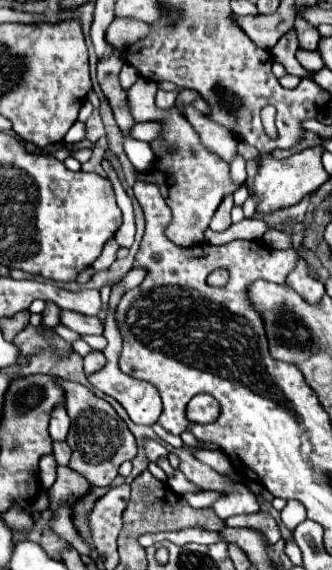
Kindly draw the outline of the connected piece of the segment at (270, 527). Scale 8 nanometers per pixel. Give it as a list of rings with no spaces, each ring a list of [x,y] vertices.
[[[268,512],[260,514],[246,514],[246,516],[232,516],[225,520],[227,527],[231,528],[256,528],[266,534],[270,544],[276,544],[280,540],[280,530],[276,520]]]

